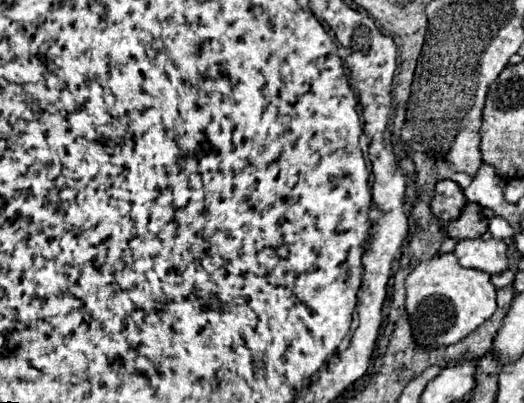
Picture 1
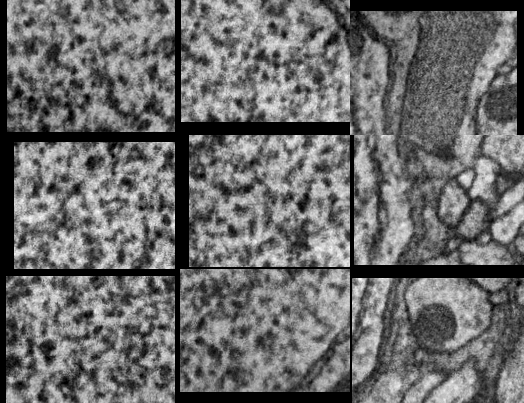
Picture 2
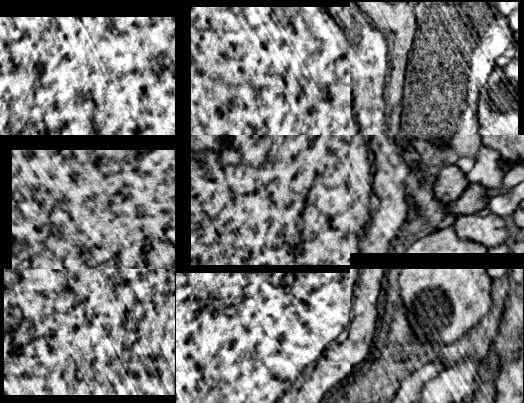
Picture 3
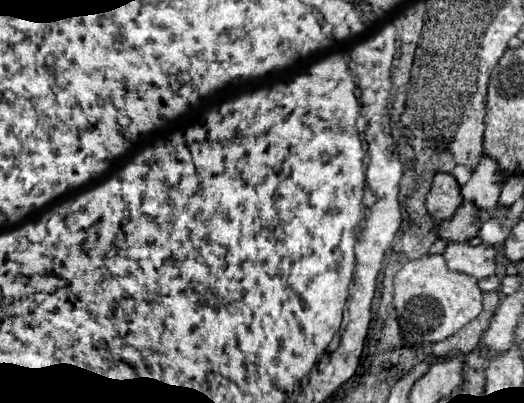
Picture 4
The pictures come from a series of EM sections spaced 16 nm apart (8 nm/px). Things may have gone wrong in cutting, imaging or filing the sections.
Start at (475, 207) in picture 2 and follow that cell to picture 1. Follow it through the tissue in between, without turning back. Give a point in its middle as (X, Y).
(472, 224)

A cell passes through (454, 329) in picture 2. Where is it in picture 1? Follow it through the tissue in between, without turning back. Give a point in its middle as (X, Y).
(446, 303)

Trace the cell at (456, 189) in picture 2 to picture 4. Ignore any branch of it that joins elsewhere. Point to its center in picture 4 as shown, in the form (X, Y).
(444, 199)

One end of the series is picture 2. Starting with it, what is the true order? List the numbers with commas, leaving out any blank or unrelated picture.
2, 3, 4, 1

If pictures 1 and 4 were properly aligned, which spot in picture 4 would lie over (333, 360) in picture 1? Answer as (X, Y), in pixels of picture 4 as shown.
(323, 360)

